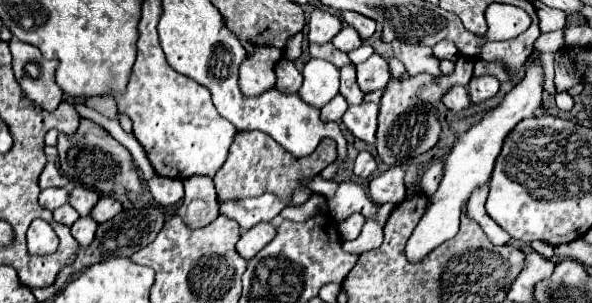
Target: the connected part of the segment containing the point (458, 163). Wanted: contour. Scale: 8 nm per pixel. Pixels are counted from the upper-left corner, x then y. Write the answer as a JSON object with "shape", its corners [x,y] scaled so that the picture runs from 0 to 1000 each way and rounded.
{"shape":[[[900,215],[900,221],[894,221],[887,261],[853,314],[853,327],[843,353],[829,360],[829,373],[823,373],[806,413],[799,413],[789,439],[782,439],[769,465],[758,518],[752,525],[748,597],[745,597],[742,624],[725,650],[725,690],[711,716],[708,743],[701,749],[698,776],[688,795],[684,842],[691,861],[715,855],[721,835],[728,835],[748,795],[769,782],[769,769],[775,762],[775,723],[779,723],[782,670],[792,663],[792,644],[799,637],[802,617],[819,611],[826,597],[826,578],[833,571],[833,538],[846,498],[846,479],[850,479],[856,439],[880,393],[904,380],[907,353],[914,347],[914,307],[917,307],[917,234],[910,215]]]}

